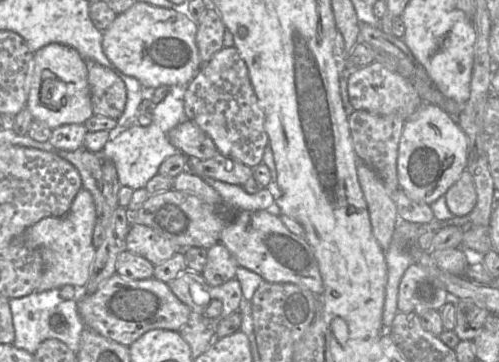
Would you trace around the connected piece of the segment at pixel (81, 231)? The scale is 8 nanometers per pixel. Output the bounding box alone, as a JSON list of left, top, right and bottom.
[22,188,96,291]

